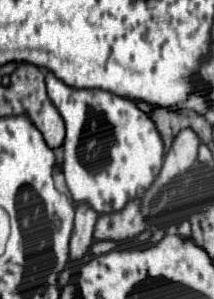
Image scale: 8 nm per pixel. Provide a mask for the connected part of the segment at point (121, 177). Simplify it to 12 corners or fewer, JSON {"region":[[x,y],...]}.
{"region":[[66,86],[62,172],[76,202],[122,210],[164,160],[132,100]]}

